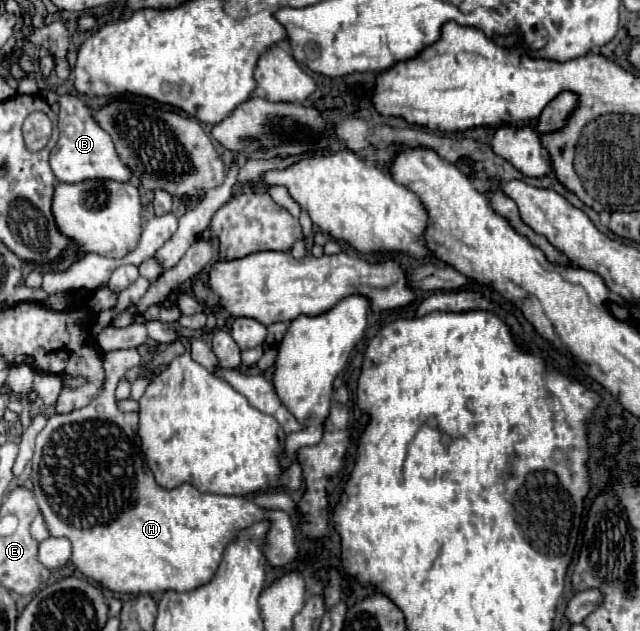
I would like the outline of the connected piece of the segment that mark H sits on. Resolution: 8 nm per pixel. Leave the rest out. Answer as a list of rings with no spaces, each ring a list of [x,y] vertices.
[[[123,348],[113,352],[103,352],[105,382],[99,394],[83,408],[67,414],[51,414],[45,428],[37,436],[35,456],[33,456],[33,494],[37,504],[51,528],[51,536],[67,536],[73,544],[73,564],[75,568],[113,592],[121,594],[153,594],[153,592],[187,592],[201,584],[207,584],[223,558],[225,548],[237,538],[237,534],[257,522],[269,522],[269,532],[263,544],[263,556],[269,566],[283,568],[289,562],[313,564],[321,548],[315,548],[309,556],[301,556],[295,542],[293,520],[283,510],[269,510],[257,506],[247,496],[219,496],[201,494],[191,484],[181,484],[179,488],[161,488],[151,470],[147,468],[141,454],[141,440],[137,436],[139,414],[121,412],[115,402],[115,388],[123,372],[137,366],[141,356],[135,348]]]

